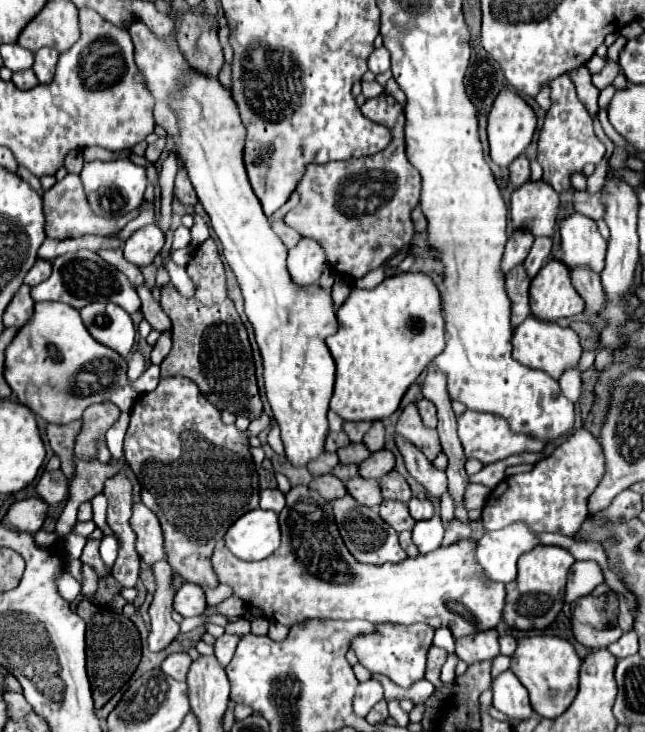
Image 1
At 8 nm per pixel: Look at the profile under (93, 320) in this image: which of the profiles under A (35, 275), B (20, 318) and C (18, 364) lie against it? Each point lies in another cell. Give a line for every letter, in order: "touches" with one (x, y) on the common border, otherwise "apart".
A: apart
B: apart
C: touches (97, 340)

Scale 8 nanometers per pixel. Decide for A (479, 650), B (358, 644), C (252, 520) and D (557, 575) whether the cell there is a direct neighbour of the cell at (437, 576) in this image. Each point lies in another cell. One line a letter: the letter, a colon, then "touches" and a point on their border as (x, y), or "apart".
A: touches (475, 632)
B: touches (407, 624)
C: touches (260, 559)
D: touches (504, 600)

